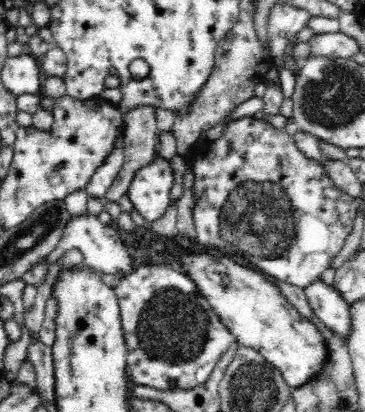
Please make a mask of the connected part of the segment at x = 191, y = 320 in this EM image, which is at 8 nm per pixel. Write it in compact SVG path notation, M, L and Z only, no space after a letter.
M139 265L131 274L117 281L115 291L120 301L120 315L129 350L128 374L137 385L153 388L157 392L193 390L209 380L221 356L235 342L207 299L187 275L175 266Z

